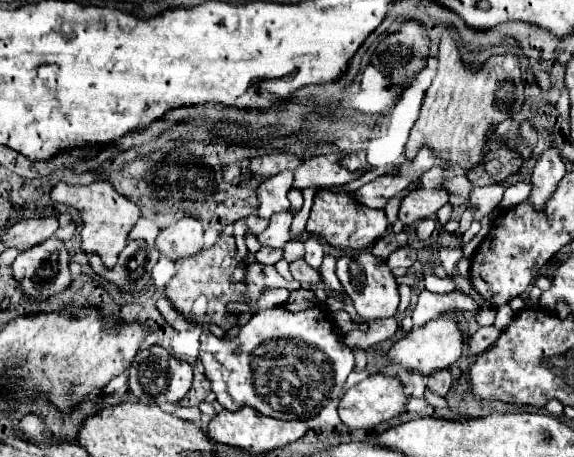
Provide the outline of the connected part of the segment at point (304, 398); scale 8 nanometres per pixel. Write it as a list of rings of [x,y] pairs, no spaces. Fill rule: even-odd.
[[[283,306],[261,310],[241,328],[233,342],[221,342],[203,326],[199,360],[211,378],[211,390],[223,408],[251,406],[265,416],[281,420],[313,418],[331,400],[339,398],[347,376],[355,368],[351,350],[341,342],[333,322],[321,306],[289,312]],[[241,346],[241,354],[233,354]],[[303,378],[311,378],[303,382]],[[335,378],[335,382],[319,380]]]

